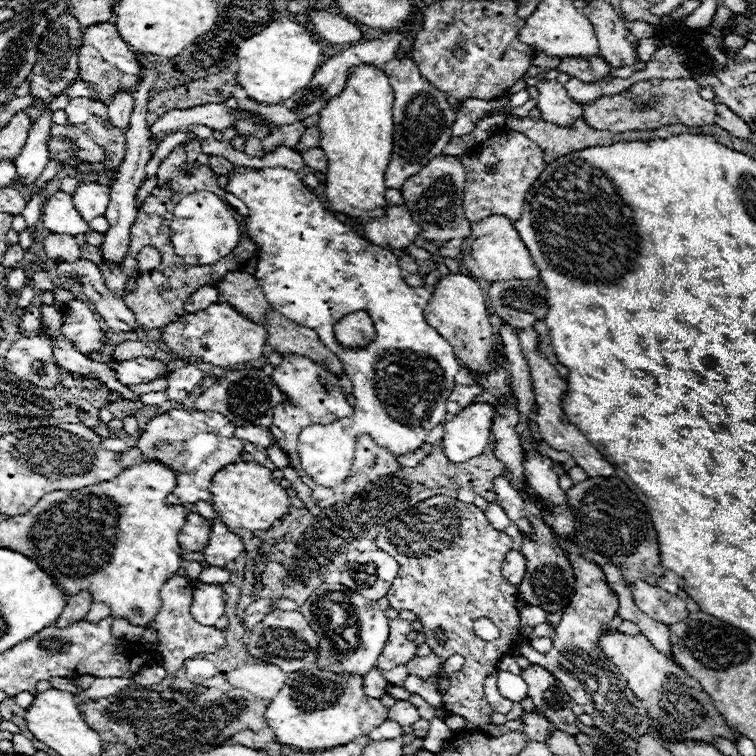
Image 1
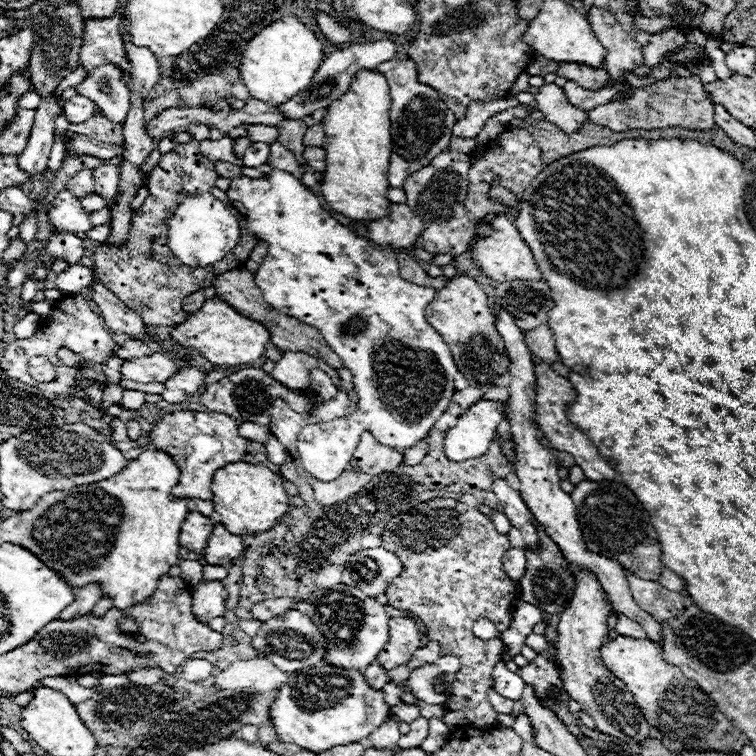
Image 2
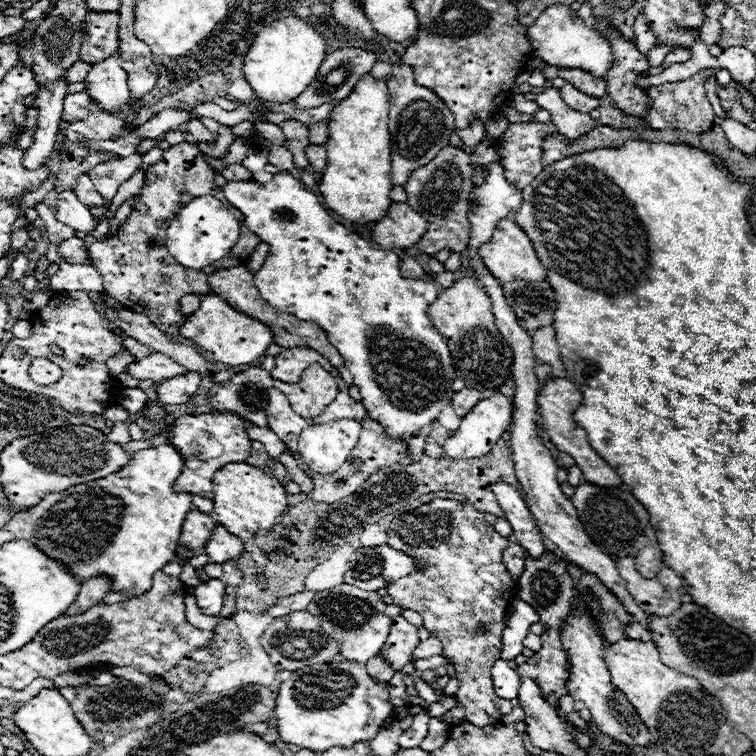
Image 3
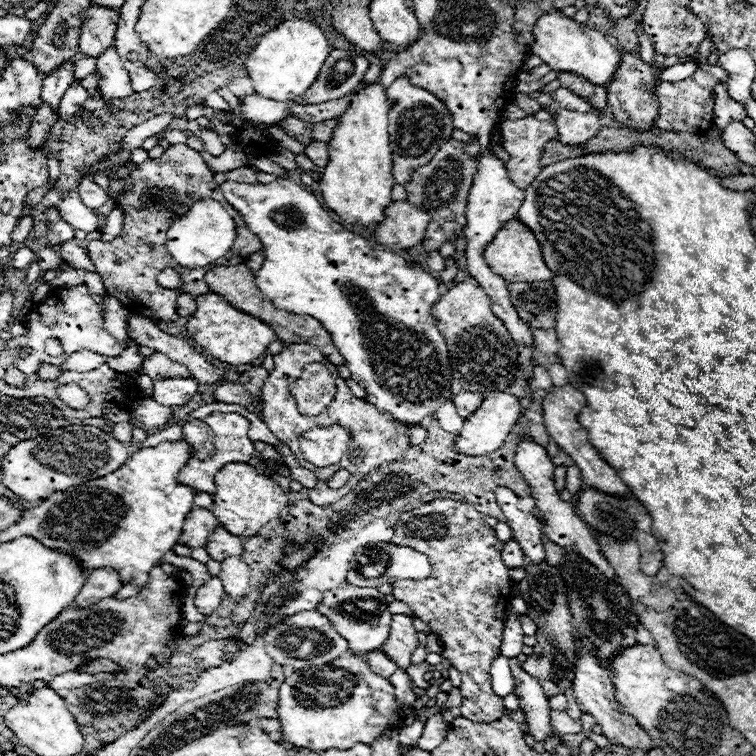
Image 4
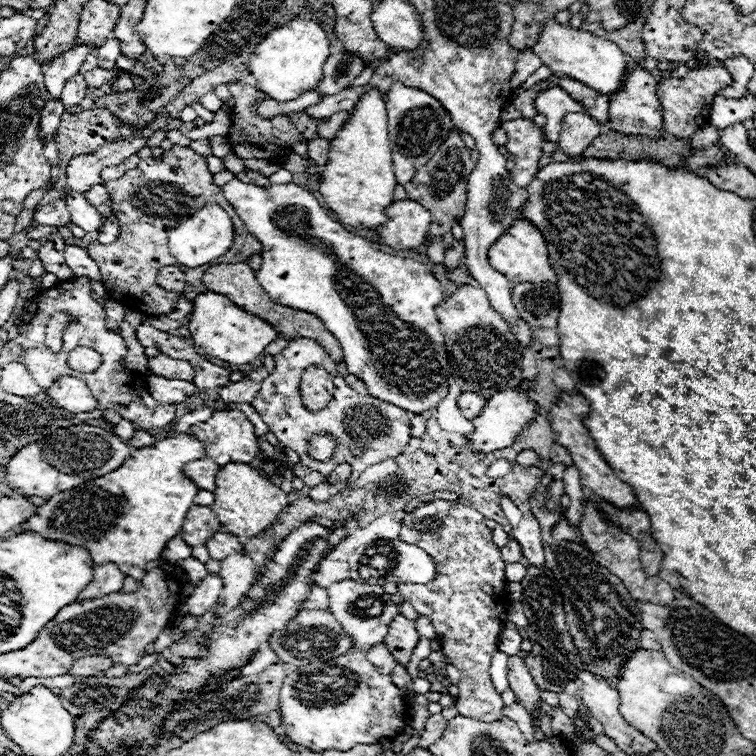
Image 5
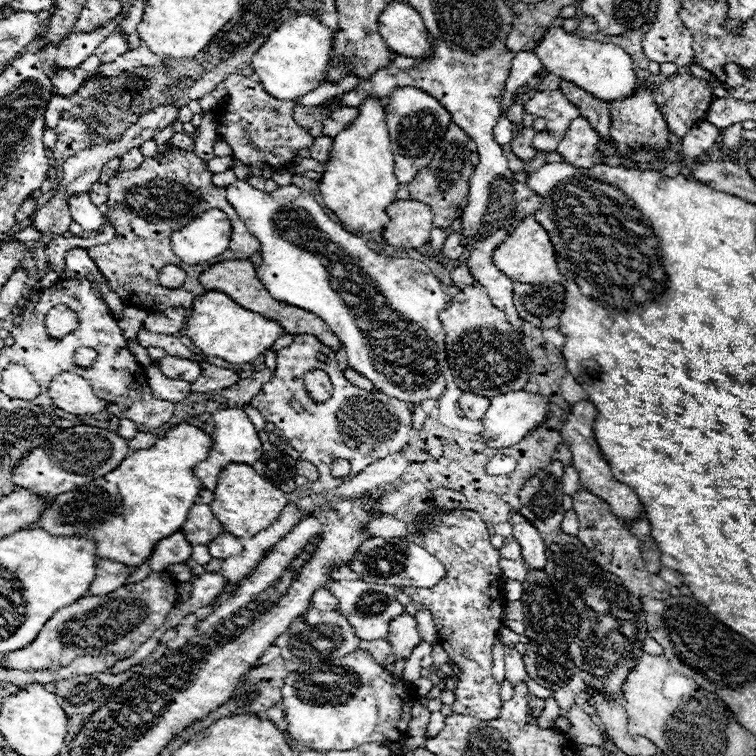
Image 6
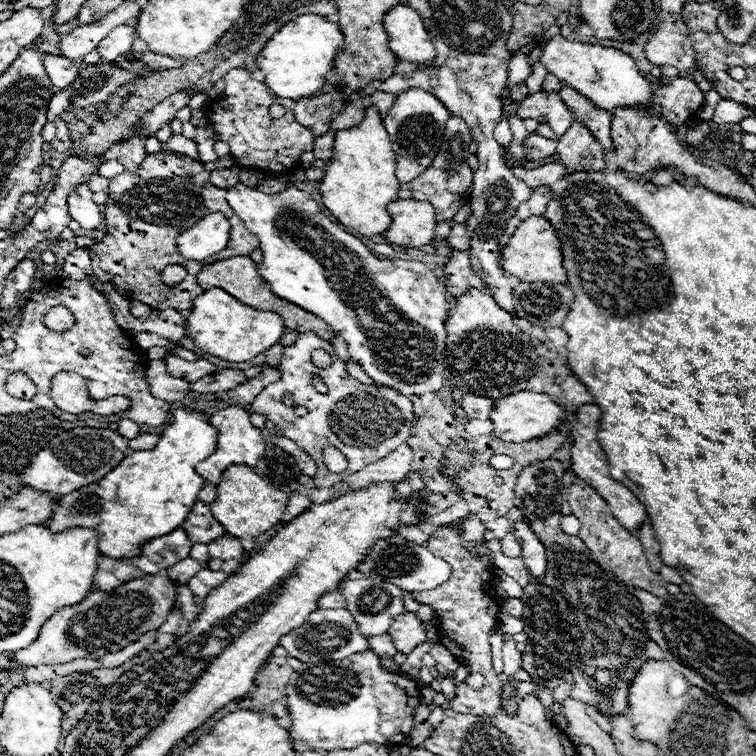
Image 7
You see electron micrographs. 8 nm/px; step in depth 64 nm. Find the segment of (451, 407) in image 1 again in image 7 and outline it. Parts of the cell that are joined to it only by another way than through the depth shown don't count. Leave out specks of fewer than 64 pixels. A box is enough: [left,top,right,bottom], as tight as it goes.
[460,394,494,420]

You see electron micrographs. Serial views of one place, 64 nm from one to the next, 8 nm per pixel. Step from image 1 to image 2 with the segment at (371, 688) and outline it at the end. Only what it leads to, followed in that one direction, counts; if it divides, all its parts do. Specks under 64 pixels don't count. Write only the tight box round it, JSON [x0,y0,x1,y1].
[364,662,390,690]

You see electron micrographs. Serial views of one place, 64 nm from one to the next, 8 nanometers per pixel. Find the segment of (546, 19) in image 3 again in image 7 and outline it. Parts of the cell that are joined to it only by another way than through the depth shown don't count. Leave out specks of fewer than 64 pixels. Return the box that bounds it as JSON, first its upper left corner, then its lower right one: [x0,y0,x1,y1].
[540,34,654,112]

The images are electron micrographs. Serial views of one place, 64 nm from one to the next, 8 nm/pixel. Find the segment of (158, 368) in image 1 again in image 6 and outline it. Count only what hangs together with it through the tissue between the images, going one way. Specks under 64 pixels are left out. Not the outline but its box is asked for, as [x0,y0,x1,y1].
[158,356,202,382]

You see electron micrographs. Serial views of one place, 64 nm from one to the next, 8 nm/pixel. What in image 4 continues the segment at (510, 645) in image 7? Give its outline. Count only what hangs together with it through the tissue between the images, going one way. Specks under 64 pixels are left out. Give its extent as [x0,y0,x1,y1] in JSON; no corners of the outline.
[509,658,550,742]

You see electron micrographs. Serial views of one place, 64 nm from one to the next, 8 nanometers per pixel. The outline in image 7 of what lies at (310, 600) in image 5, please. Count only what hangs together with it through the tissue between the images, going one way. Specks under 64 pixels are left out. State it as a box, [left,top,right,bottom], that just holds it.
[318,592,346,610]

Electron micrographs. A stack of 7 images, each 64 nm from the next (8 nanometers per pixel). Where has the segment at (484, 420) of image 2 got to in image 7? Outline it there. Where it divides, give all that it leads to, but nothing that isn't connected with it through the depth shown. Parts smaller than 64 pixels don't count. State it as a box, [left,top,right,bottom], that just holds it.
[490,392,568,442]

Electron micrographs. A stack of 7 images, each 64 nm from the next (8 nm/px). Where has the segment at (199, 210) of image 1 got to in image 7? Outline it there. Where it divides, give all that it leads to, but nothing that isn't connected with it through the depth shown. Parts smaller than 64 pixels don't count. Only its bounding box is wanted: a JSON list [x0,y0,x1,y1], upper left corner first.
[178,212,230,260]

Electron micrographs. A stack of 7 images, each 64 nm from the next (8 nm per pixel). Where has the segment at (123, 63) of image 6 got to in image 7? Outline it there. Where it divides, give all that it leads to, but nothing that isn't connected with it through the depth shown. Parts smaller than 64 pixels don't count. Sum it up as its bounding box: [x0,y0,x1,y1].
[130,52,184,68]

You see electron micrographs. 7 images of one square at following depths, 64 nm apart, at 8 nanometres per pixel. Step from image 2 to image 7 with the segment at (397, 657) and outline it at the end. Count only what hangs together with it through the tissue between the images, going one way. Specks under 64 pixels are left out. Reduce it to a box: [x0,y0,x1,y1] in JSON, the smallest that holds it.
[388,612,426,654]

